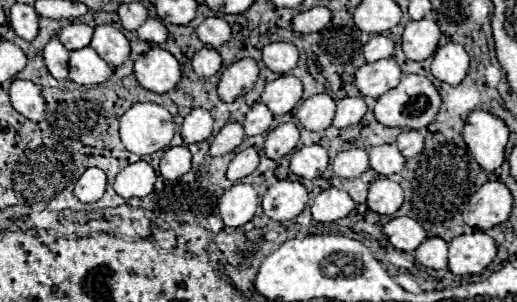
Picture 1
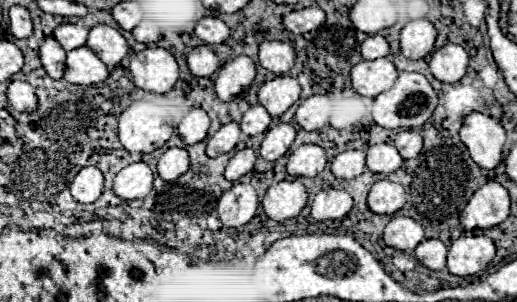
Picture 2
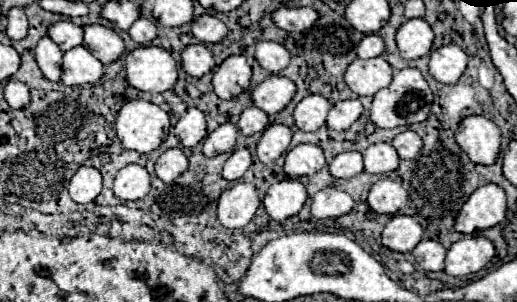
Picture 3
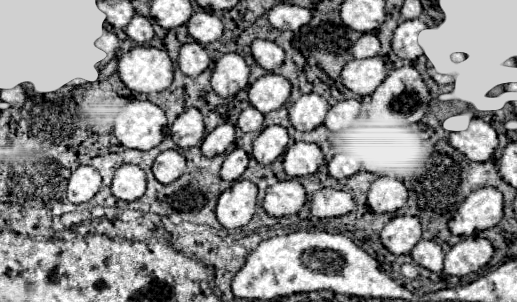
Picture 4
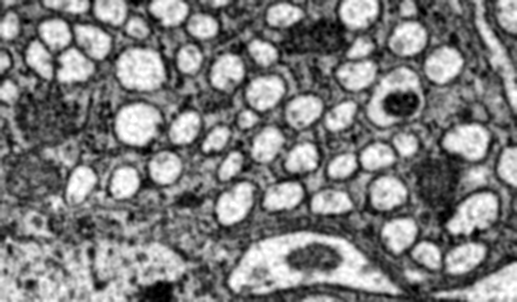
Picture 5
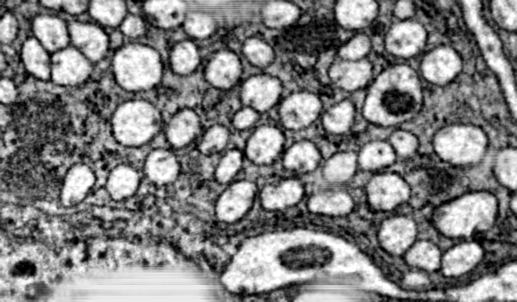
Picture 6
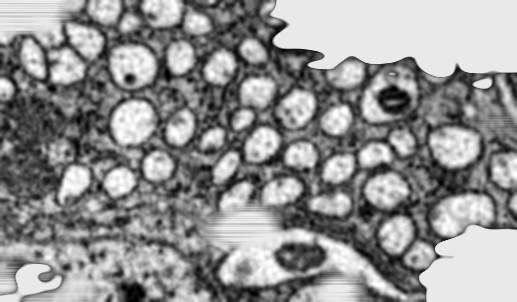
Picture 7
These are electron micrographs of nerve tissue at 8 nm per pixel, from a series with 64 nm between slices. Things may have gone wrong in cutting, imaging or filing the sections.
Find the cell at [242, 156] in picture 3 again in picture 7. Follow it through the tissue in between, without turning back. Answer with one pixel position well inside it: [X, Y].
[225, 170]

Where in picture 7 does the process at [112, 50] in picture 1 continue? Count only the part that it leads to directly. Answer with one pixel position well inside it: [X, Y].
[87, 40]

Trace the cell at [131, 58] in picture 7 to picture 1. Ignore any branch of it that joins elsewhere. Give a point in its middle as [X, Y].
[158, 71]

